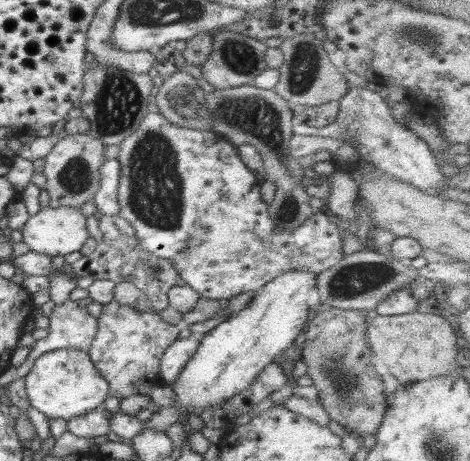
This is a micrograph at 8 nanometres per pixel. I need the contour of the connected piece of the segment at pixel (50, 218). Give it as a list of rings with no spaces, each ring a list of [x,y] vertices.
[[[50,205],[40,209],[36,214],[30,215],[24,227],[21,228],[24,243],[30,247],[32,252],[46,254],[47,256],[66,256],[78,252],[88,239],[86,216],[80,209],[61,206],[52,208]]]

